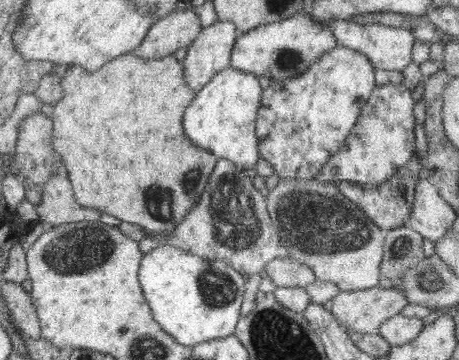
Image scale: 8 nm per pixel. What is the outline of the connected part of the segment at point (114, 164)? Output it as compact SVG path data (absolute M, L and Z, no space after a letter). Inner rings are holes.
M132 51L96 72L90 73L78 66L61 72L64 77L61 81L63 97L53 104L54 111L50 117L54 121L52 145L64 159L76 202L82 207L98 210L102 215L112 215L121 222L140 226L149 237L169 234L176 225L182 223L191 205L198 201L216 165L214 155L198 149L190 143L188 137L184 137L182 115L196 97L197 91L187 85L183 63L171 55L142 58L136 51ZM190 171L198 175L196 181L194 177L190 179L186 175Z

